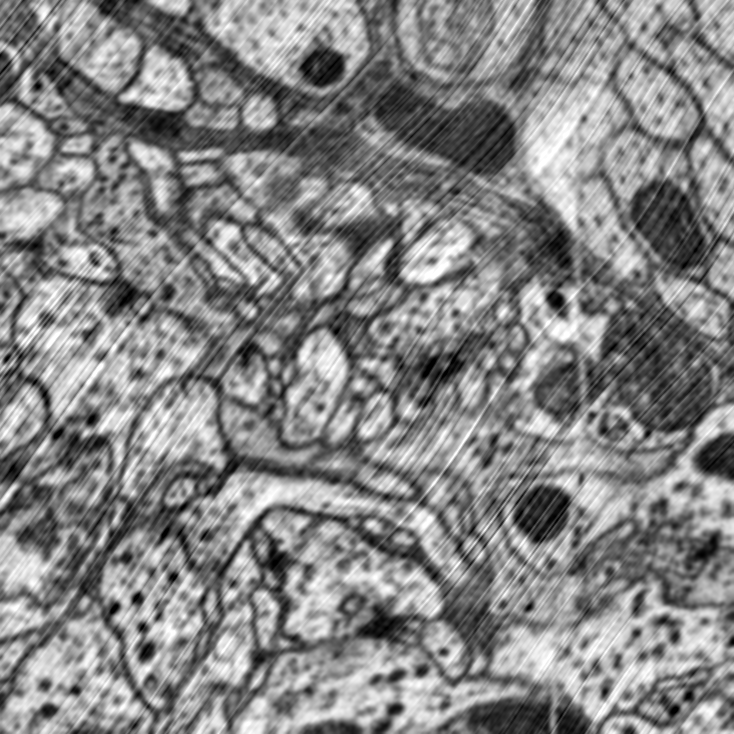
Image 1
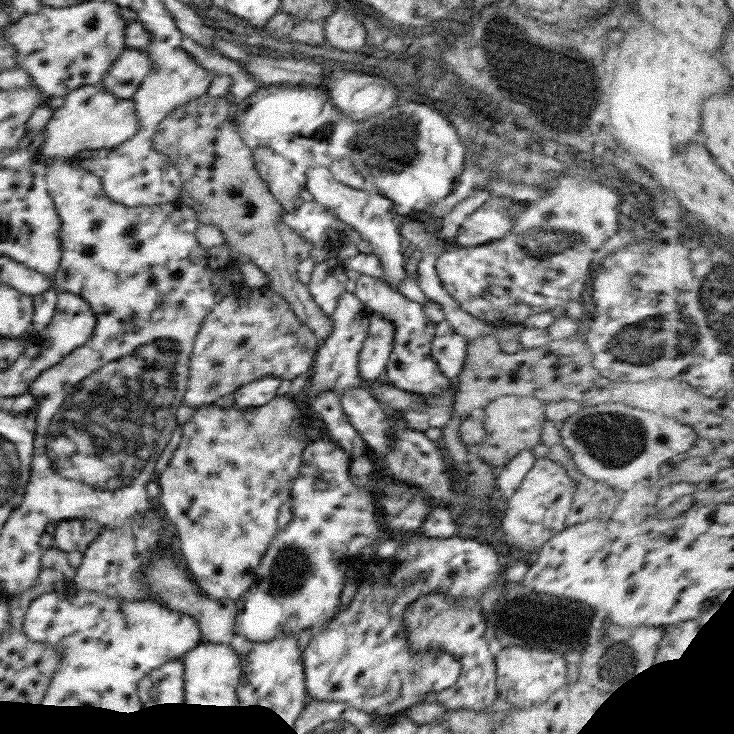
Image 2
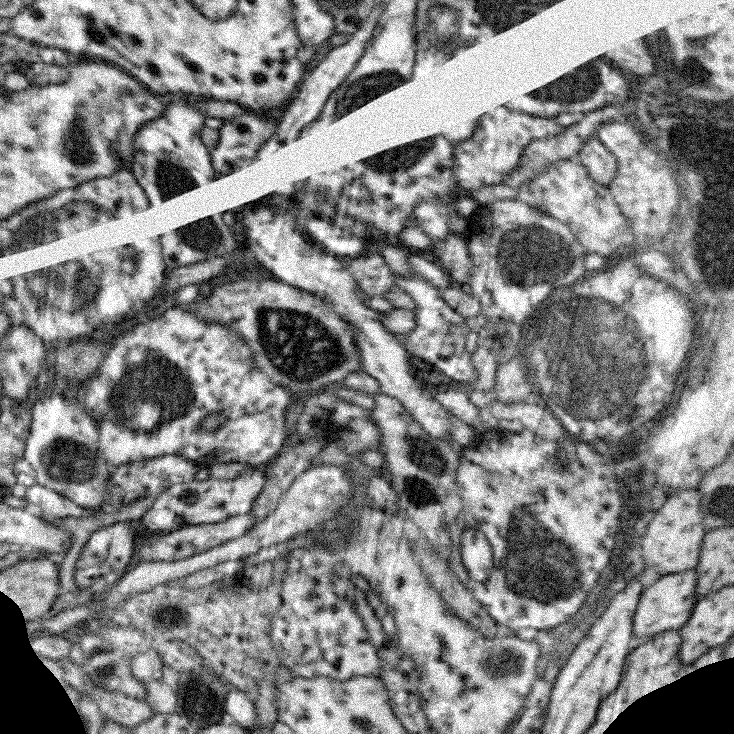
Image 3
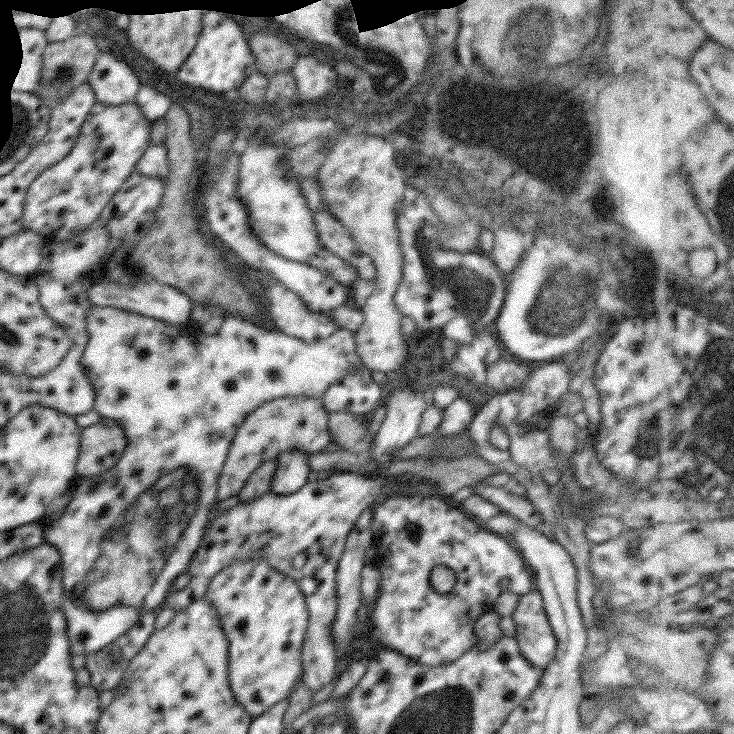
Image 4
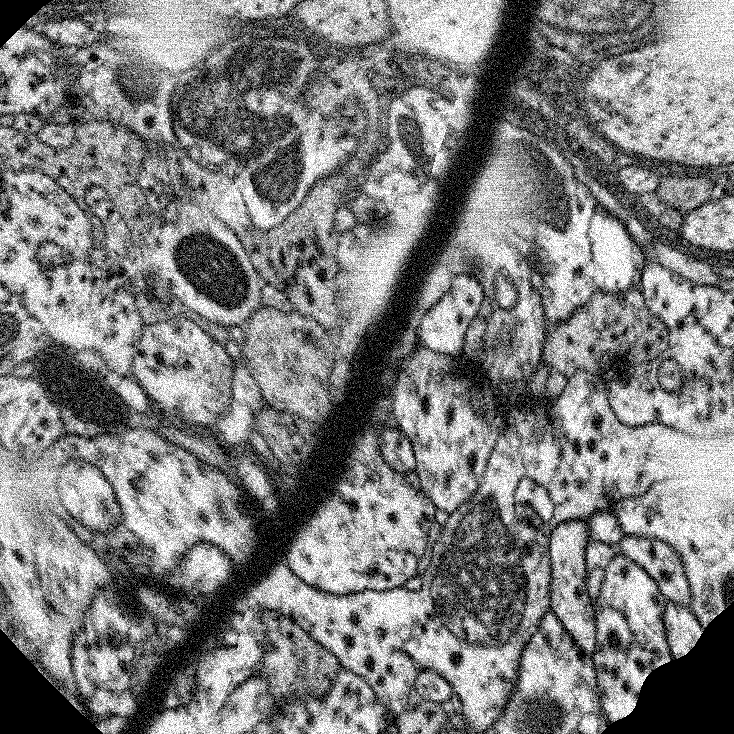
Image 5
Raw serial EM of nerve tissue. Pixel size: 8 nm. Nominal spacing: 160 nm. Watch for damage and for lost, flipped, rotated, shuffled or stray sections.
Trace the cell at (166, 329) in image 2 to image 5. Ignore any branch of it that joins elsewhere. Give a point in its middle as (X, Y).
(490, 576)

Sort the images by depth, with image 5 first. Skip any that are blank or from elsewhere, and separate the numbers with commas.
5, 2, 1, 4, 3

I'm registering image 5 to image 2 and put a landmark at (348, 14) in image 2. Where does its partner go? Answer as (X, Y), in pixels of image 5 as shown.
(661, 167)

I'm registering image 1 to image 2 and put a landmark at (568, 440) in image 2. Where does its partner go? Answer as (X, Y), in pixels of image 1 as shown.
(494, 523)

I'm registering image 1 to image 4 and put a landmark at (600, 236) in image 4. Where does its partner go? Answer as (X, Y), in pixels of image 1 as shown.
(516, 194)

